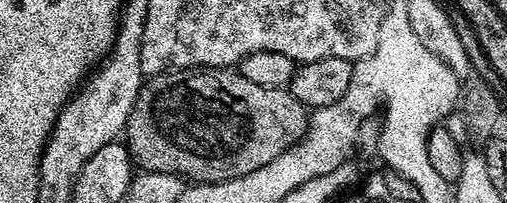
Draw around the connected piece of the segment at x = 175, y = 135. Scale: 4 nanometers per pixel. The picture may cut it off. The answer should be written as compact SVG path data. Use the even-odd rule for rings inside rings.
M178 69L146 78L123 132L130 160L141 171L180 175L197 183L222 183L263 169L279 153L302 139L309 129L310 112L284 87L263 89L247 81L237 69Z

